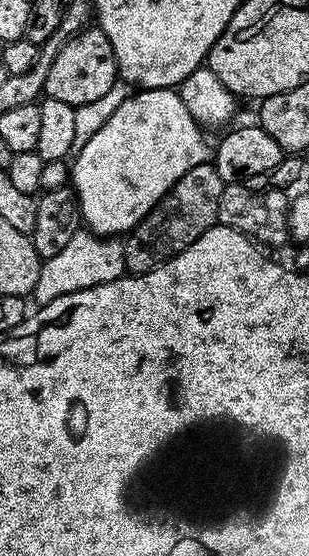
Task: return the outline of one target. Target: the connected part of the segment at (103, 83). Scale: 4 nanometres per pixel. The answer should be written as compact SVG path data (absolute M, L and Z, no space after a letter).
M87 26L81 32L74 33L59 47L57 54L52 58L46 75L45 95L56 102L68 102L74 109L88 106L88 102L96 102L103 94L108 94L114 84L119 83L118 63L116 54L112 54L112 42L108 42L108 34L97 26Z

